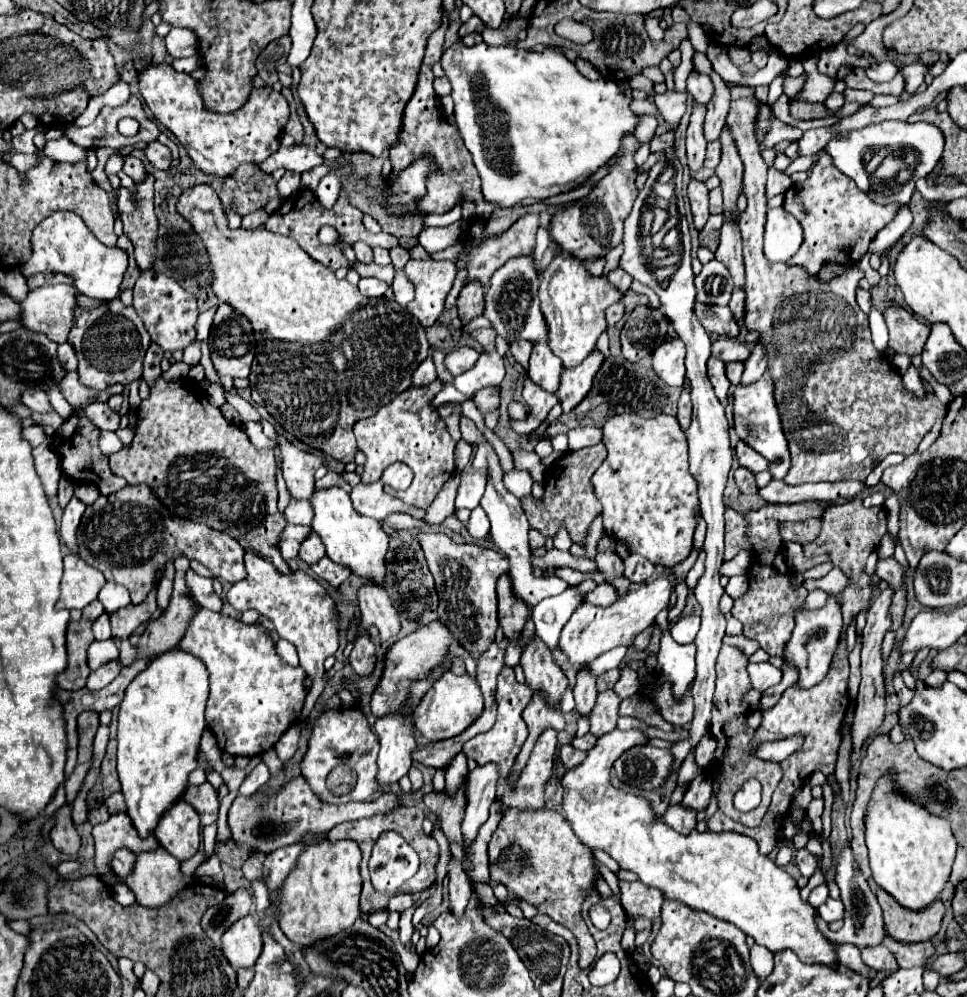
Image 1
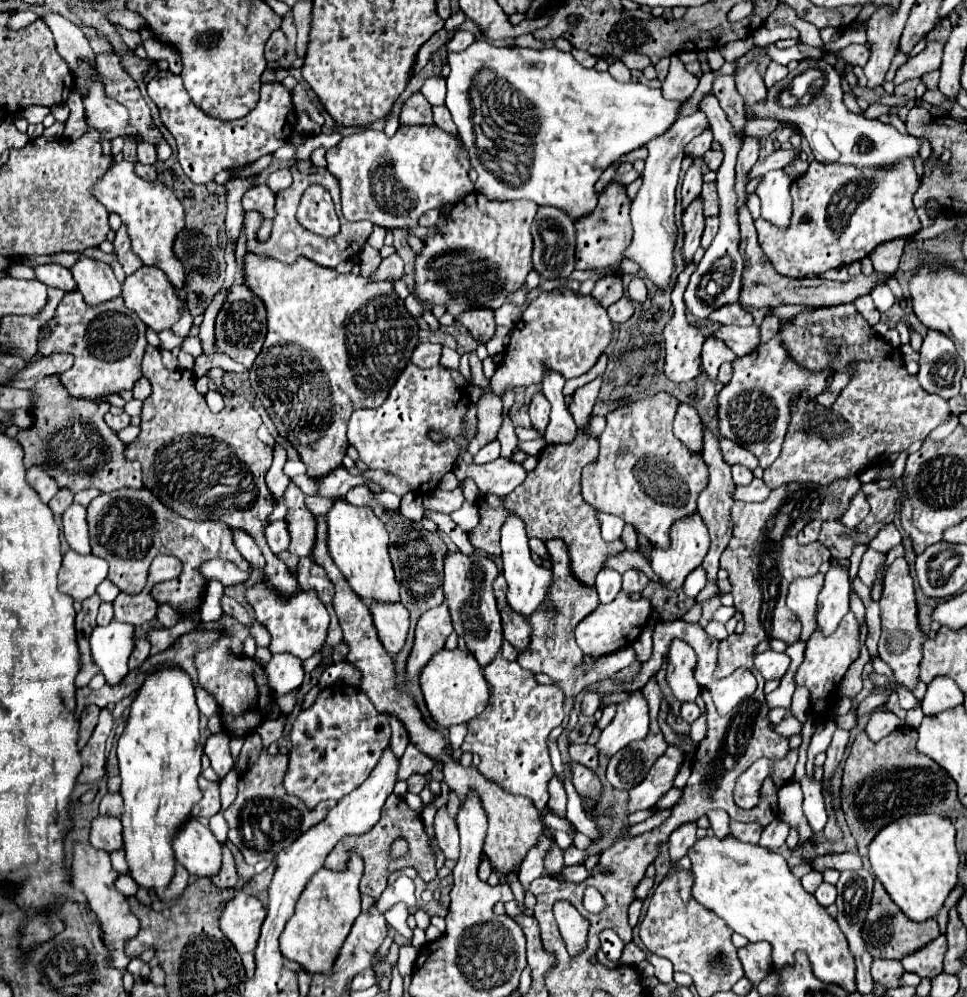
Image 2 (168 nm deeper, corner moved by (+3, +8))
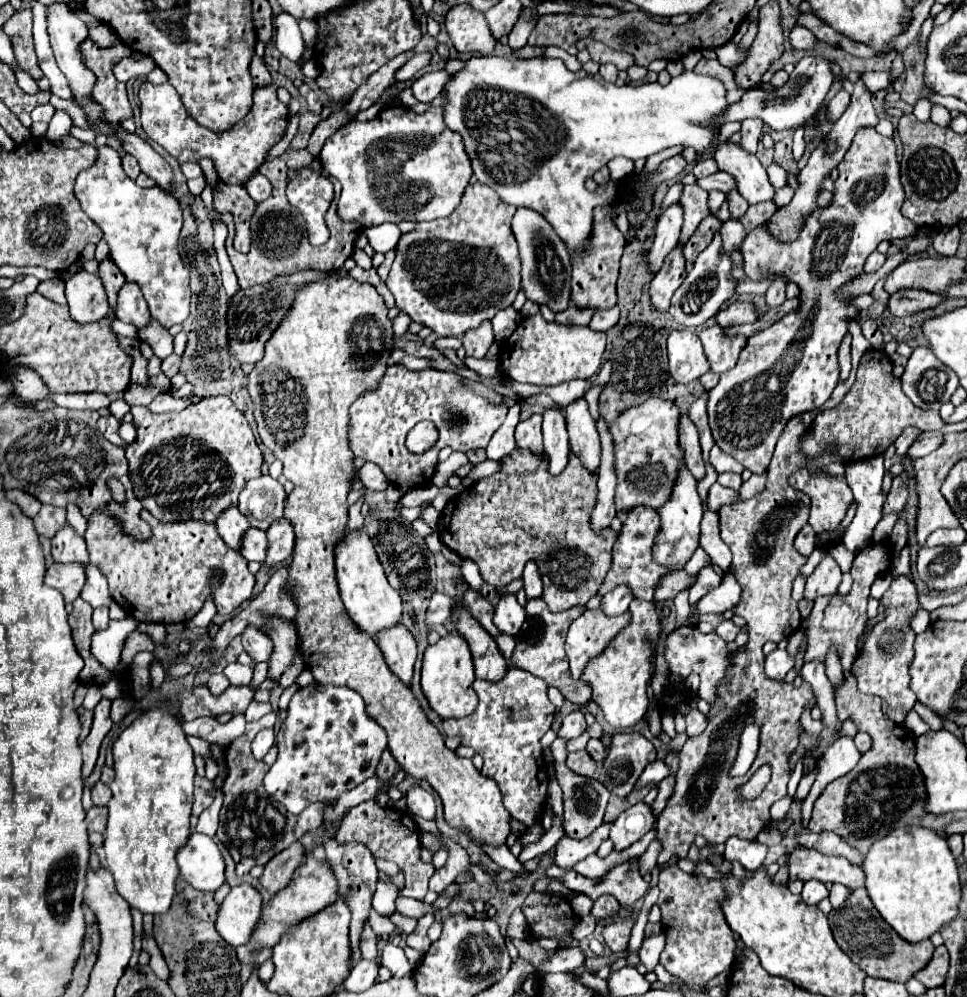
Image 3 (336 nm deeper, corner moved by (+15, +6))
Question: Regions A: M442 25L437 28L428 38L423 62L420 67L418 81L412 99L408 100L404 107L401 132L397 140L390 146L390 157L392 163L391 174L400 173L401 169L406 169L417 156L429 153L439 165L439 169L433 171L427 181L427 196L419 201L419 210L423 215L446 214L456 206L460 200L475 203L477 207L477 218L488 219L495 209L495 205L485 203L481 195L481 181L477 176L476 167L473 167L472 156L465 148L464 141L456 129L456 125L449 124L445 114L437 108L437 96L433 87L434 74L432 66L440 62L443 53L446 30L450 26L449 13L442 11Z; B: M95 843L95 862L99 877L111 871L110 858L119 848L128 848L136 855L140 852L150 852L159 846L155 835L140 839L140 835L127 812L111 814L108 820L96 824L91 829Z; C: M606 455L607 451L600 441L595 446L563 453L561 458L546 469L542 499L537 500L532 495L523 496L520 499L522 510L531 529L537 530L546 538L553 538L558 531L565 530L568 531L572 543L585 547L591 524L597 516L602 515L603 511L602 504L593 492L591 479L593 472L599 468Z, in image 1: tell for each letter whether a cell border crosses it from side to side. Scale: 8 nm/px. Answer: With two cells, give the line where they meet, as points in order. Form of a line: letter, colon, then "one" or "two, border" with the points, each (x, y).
A: one
B: one
C: one

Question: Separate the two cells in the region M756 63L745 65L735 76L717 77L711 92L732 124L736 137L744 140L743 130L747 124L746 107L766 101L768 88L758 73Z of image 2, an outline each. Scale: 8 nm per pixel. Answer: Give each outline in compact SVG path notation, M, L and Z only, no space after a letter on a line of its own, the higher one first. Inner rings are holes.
M753 62L745 65L734 76L737 93L740 94L746 107L766 101L768 88L765 87L764 80L757 69L756 63Z
M721 76L717 77L713 82L713 89L711 92L716 96L721 109L725 112L729 122L732 124L733 130L736 132L736 137L740 141L744 140L745 134L743 130L747 124L746 106L737 93L734 76Z

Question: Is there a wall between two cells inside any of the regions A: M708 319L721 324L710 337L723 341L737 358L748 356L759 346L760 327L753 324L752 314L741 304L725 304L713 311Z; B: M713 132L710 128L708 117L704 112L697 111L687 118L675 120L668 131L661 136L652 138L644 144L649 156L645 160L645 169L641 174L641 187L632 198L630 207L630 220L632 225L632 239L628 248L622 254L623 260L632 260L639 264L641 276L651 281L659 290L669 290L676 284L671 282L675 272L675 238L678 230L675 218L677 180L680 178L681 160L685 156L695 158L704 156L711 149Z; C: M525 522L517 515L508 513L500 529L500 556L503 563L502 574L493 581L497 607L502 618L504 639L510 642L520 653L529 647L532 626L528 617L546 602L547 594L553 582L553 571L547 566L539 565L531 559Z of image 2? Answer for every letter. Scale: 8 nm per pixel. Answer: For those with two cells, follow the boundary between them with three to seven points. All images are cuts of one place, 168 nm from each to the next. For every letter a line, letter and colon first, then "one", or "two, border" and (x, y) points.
A: two, border (753, 324), (746, 326), (721, 325)
B: two, border (709, 127), (707, 126), (684, 148), (683, 153), (685, 155)
C: two, border (502, 574), (506, 584), (506, 603), (515, 611), (527, 617)

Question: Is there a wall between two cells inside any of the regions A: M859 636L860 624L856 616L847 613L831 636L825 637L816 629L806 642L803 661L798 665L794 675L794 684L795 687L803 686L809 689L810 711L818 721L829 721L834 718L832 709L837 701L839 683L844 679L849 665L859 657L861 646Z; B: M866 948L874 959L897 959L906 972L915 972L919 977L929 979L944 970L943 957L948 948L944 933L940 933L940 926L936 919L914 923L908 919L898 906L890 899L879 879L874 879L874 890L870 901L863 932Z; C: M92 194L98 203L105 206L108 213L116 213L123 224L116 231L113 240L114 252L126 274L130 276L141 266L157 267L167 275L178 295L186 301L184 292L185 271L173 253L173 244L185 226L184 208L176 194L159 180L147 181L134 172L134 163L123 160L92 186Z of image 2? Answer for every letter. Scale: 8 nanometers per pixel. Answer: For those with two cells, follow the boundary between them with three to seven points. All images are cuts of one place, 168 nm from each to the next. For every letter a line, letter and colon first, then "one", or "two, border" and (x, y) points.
A: one
B: two, border (940, 934), (924, 946), (911, 951), (899, 960)
C: two, border (124, 222), (128, 230), (130, 246), (144, 264)

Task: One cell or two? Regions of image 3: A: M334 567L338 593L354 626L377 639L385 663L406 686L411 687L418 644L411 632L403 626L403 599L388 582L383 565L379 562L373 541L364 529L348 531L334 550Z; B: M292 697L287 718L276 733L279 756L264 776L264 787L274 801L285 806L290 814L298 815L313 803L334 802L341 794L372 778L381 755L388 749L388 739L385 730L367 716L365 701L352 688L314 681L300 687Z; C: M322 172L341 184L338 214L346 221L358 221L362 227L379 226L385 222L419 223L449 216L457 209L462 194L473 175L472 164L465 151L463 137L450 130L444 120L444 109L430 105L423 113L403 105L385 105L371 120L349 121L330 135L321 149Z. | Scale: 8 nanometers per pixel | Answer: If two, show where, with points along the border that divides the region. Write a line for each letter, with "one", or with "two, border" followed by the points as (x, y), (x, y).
A: two, border (401, 623), (384, 629), (377, 638)
B: one
C: one

